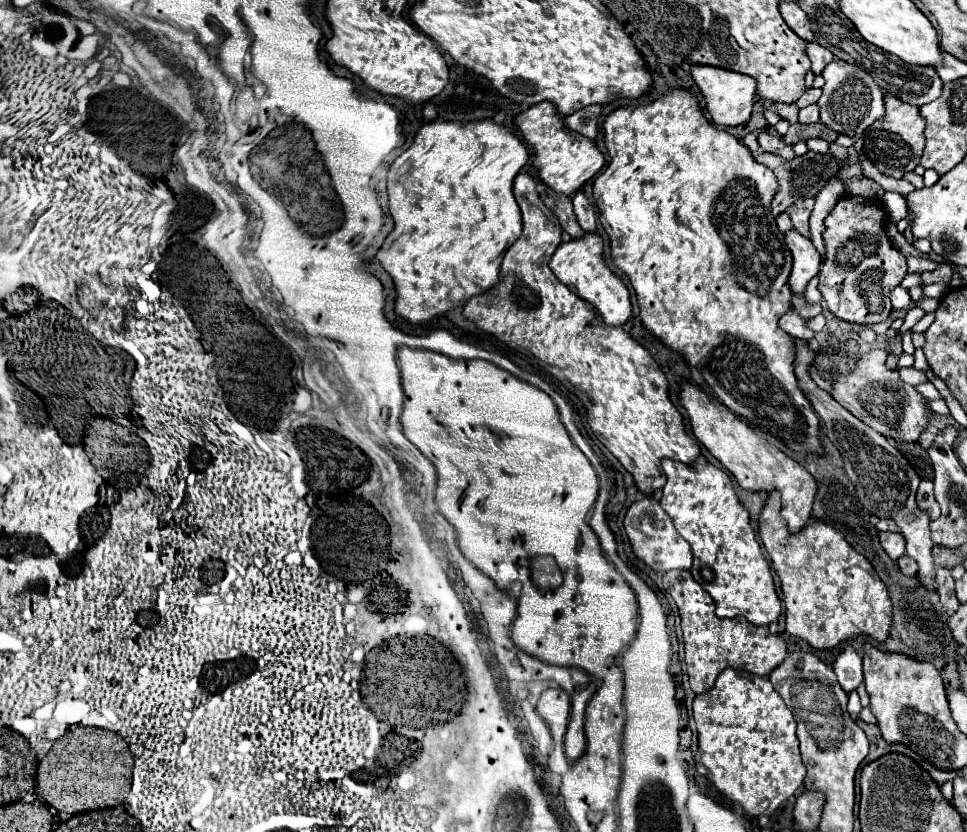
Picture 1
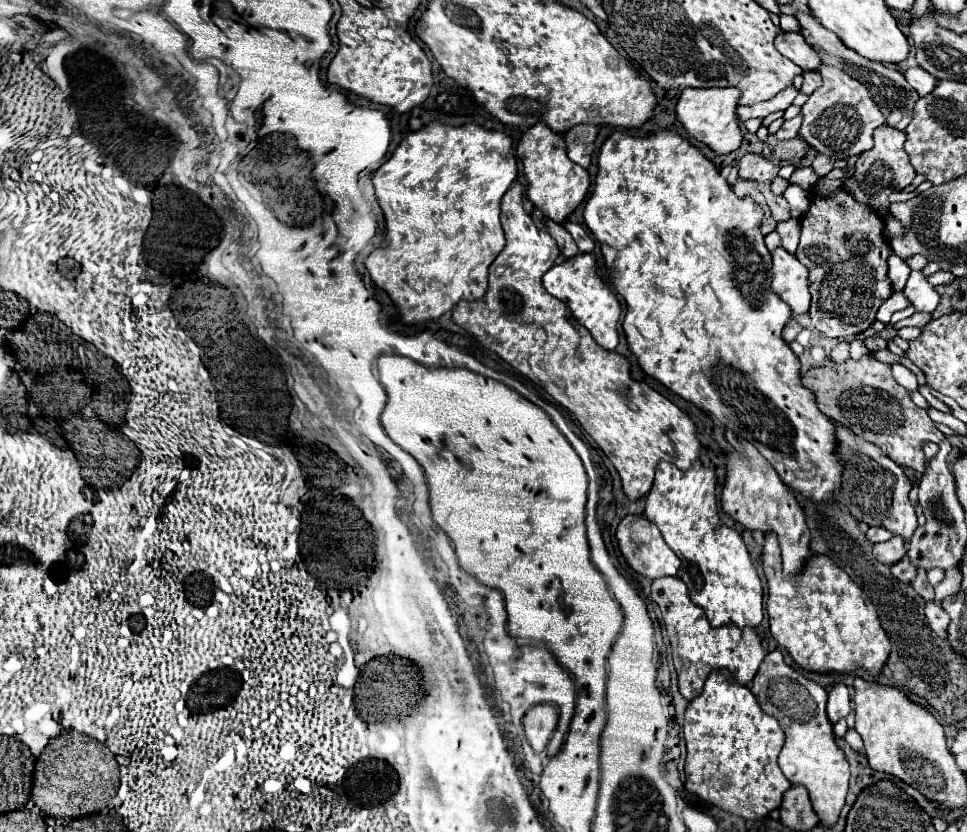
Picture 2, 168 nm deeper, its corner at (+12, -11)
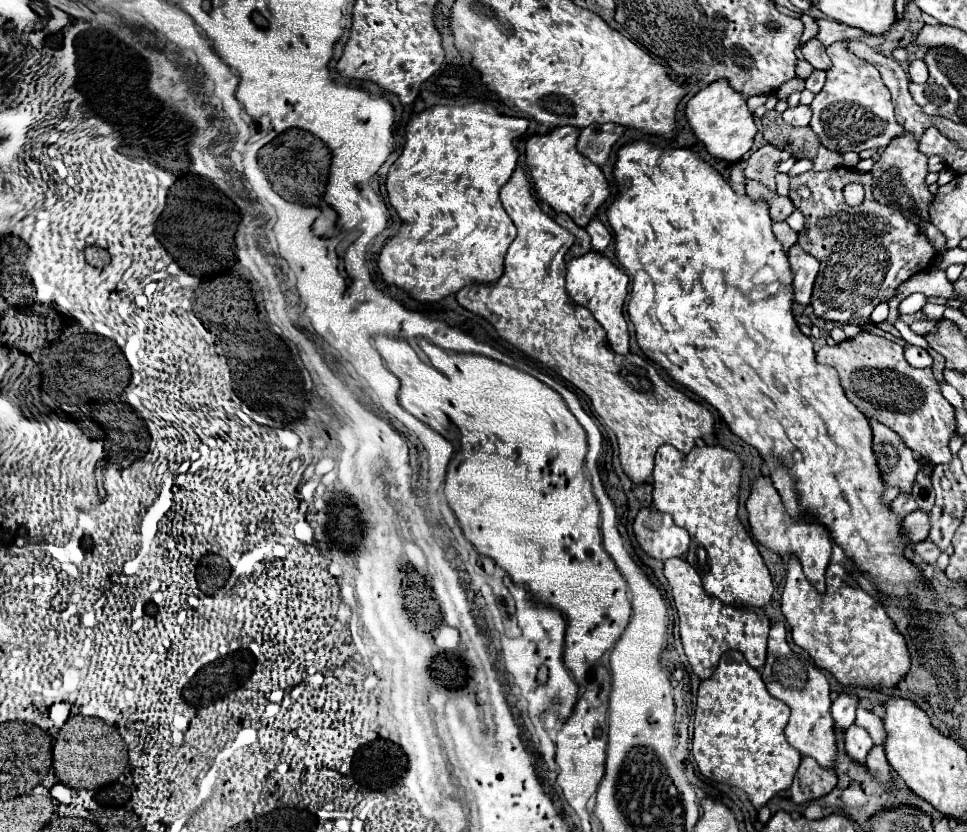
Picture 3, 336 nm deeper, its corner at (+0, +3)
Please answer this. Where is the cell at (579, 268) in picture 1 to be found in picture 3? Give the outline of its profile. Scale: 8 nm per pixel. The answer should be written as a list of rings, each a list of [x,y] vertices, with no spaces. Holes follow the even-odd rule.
[[[586,252],[584,256],[572,258],[566,264],[566,290],[570,294],[570,298],[580,304],[586,306],[590,312],[594,312],[594,318],[602,324],[602,328],[608,334],[608,342],[612,346],[614,352],[618,354],[628,354],[628,326],[626,326],[626,318],[624,318],[624,300],[628,294],[628,284],[630,278],[626,276],[626,272],[622,268],[618,268],[612,260],[608,260],[604,254],[600,252]]]

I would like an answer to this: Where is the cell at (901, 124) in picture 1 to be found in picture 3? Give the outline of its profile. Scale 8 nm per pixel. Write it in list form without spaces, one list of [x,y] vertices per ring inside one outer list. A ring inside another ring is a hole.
[[[904,132],[890,140],[890,144],[882,150],[880,158],[874,162],[870,174],[872,174],[872,194],[876,196],[876,200],[900,208],[900,212],[904,212],[904,216],[914,224],[922,218],[928,218],[928,204],[932,200],[932,194],[928,192],[928,186],[924,182],[928,174],[926,156],[918,150],[918,142],[910,132]]]

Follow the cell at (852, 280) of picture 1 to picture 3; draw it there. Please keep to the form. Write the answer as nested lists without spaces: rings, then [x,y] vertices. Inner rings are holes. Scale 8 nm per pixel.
[[[834,168],[828,172],[810,170],[806,174],[790,178],[790,194],[788,196],[794,202],[794,206],[798,210],[802,210],[802,214],[806,216],[806,228],[798,234],[798,244],[820,262],[820,274],[814,284],[814,294],[812,294],[812,302],[810,302],[814,308],[814,314],[818,318],[834,320],[834,322],[842,322],[842,324],[864,320],[872,314],[872,310],[880,302],[886,302],[894,296],[898,284],[902,284],[904,280],[908,280],[916,272],[924,270],[926,266],[934,264],[936,252],[928,244],[928,240],[918,232],[916,224],[910,224],[896,208],[876,202],[872,196],[870,184],[872,184],[872,176],[868,172],[858,174],[848,168]],[[850,182],[860,182],[866,190],[864,202],[856,208],[848,206],[842,198],[842,188]],[[802,184],[806,184],[812,192],[812,196],[806,200],[798,196],[798,188]]]

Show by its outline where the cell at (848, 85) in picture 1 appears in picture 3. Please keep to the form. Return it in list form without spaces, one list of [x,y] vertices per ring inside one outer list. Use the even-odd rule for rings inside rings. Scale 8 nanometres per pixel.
[[[834,42],[826,48],[826,52],[832,58],[832,68],[826,72],[828,78],[824,88],[810,104],[810,128],[816,132],[824,148],[840,154],[888,146],[888,142],[904,130],[900,130],[900,124],[894,118],[894,102],[890,90],[880,78],[880,72],[870,62],[854,56],[848,50],[848,42]]]

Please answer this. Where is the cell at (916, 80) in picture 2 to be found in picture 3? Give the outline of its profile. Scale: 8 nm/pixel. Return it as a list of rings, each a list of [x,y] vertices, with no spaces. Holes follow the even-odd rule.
[[[912,60],[910,68],[908,68],[908,74],[910,74],[912,82],[926,84],[926,80],[928,80],[928,66],[926,66],[926,62],[924,60]]]

